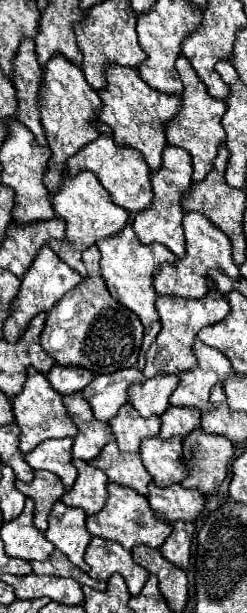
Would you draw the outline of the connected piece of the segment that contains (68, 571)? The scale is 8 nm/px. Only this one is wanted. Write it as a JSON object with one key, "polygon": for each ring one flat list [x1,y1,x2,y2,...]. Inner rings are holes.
{"polygon":[[54,549,52,553,52,559,40,563,32,563,32,569,36,575,56,575,56,577,72,577,76,579,80,585,88,585,92,589,100,589,104,591,106,589,106,581,100,581,100,579,92,579,90,575,86,575,84,571,80,571,62,551]]}

